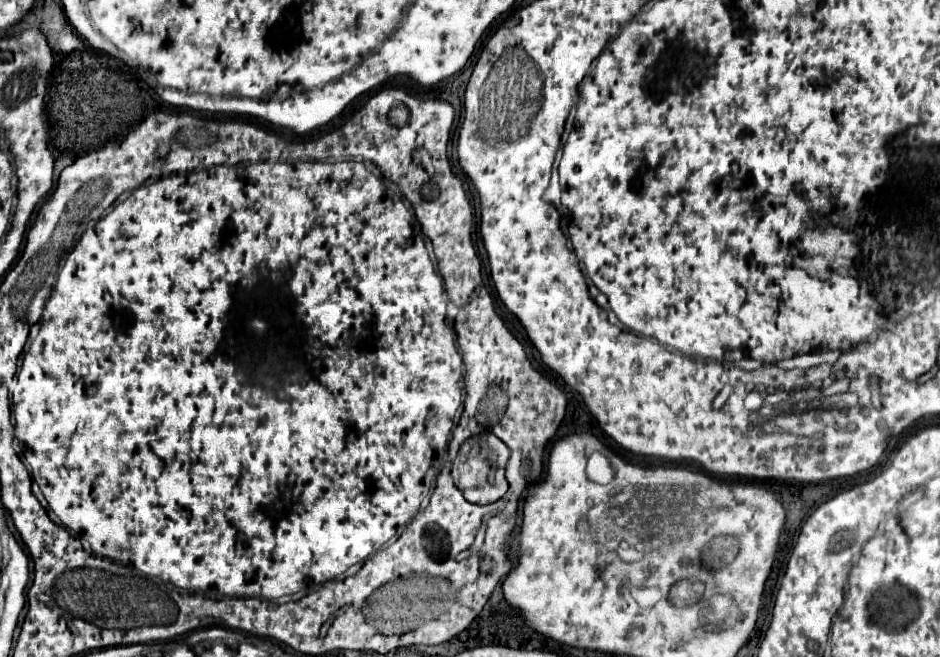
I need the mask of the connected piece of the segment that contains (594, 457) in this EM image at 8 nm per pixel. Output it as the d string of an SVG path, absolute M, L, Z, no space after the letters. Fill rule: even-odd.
M595 451L588 459L586 473L591 481L605 485L615 478L616 471L608 457Z

